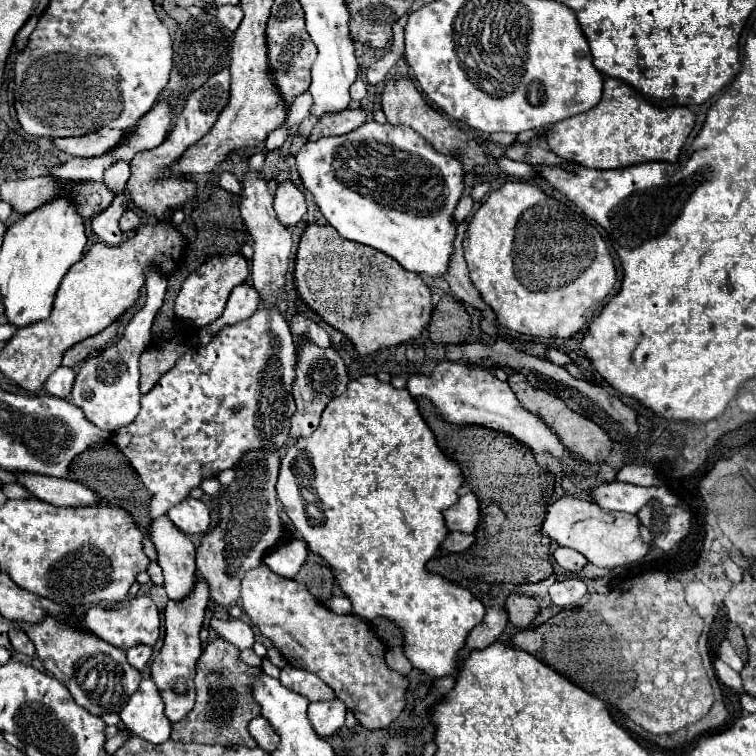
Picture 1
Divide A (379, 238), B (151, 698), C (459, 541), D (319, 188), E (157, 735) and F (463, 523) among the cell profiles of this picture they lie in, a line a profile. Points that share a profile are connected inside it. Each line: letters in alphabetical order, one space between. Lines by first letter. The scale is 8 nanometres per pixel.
A D
B E
C
F

